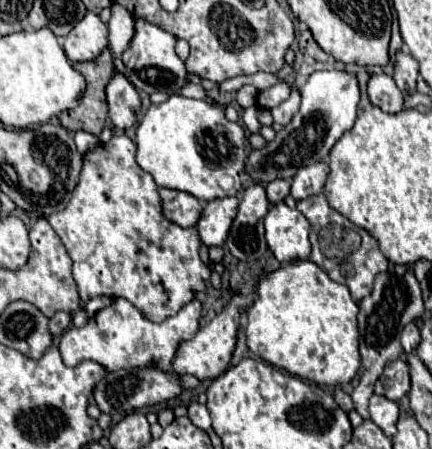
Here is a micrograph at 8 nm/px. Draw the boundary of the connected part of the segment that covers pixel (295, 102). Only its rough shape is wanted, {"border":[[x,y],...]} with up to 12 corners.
{"border":[[293,85],[289,97],[271,109],[275,123],[287,125],[299,111],[301,93]]}

